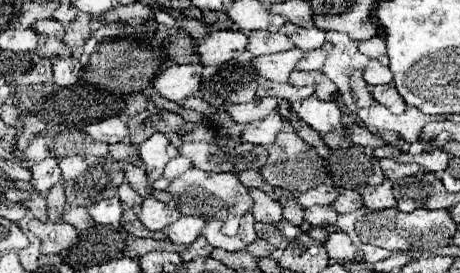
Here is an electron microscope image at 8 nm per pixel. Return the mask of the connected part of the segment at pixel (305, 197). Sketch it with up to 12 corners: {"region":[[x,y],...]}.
{"region":[[324,184],[298,194],[298,204],[332,204],[338,188]]}

